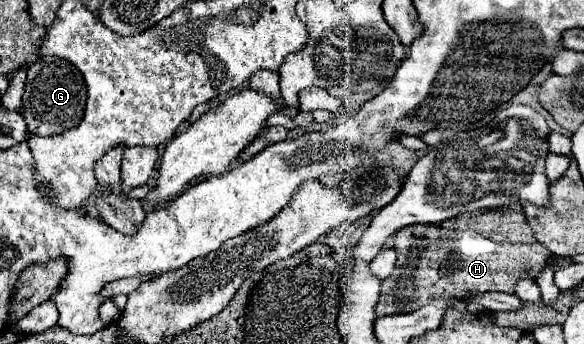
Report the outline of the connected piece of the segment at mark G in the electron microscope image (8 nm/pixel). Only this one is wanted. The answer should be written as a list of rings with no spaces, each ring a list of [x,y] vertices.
[[[43,56],[27,68],[21,116],[25,118],[31,134],[55,136],[69,128],[75,128],[83,120],[85,100],[87,100],[85,80],[81,72],[67,60],[55,56]]]

